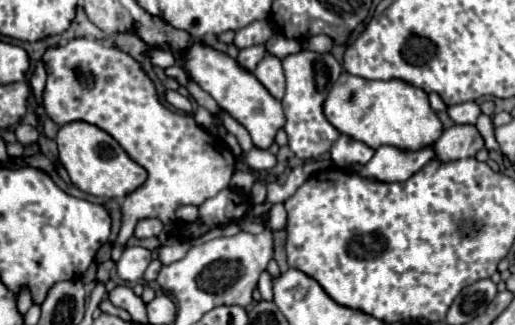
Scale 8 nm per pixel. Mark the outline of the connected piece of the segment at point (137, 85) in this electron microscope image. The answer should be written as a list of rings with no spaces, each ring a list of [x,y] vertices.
[[[73,38],[67,44],[49,46],[43,54],[43,64],[47,70],[47,84],[43,90],[45,114],[57,126],[63,126],[75,120],[99,126],[101,130],[111,134],[123,146],[123,150],[149,172],[147,182],[123,200],[123,226],[112,248],[111,260],[113,262],[119,260],[121,244],[125,244],[133,236],[133,228],[139,220],[159,218],[165,226],[173,226],[177,222],[175,210],[179,206],[185,206],[185,204],[199,206],[207,198],[215,196],[217,192],[229,186],[231,176],[235,172],[235,156],[229,150],[229,146],[219,136],[213,136],[205,128],[197,126],[193,116],[181,114],[181,112],[175,112],[163,106],[157,98],[155,84],[143,72],[141,64],[133,60],[127,52],[115,46],[107,46],[99,40]]]

